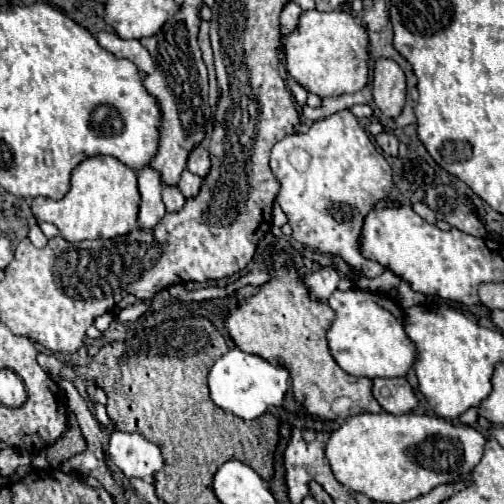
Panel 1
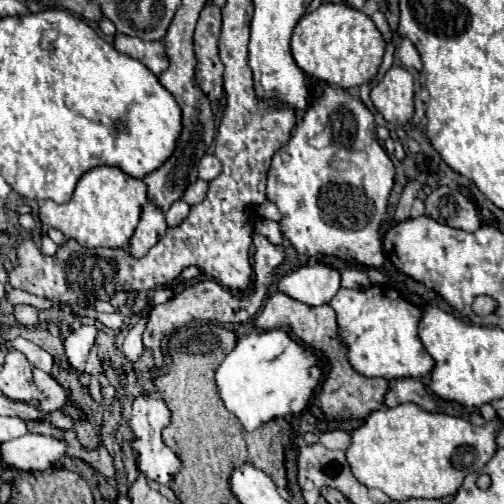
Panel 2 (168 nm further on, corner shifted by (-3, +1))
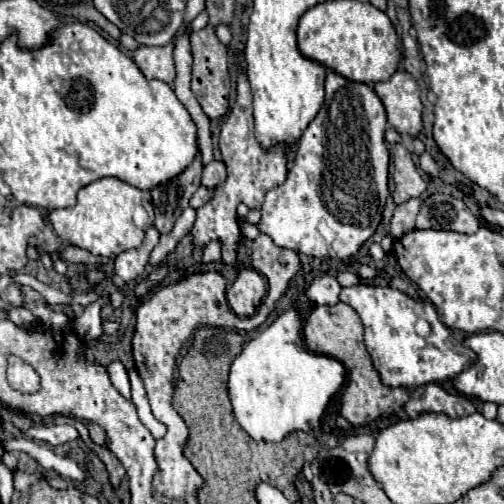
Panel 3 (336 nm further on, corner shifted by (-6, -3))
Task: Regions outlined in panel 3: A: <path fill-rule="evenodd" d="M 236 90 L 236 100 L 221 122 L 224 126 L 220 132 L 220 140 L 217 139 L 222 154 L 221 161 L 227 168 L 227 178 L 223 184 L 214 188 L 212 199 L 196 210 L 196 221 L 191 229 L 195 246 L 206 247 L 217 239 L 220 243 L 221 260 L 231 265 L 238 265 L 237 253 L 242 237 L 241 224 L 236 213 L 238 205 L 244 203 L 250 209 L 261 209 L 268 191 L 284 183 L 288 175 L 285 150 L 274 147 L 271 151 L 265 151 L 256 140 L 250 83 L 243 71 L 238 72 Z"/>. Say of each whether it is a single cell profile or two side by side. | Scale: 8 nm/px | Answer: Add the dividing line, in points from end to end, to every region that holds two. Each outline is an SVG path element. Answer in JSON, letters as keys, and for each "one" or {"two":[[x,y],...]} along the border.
{"A":"one"}

